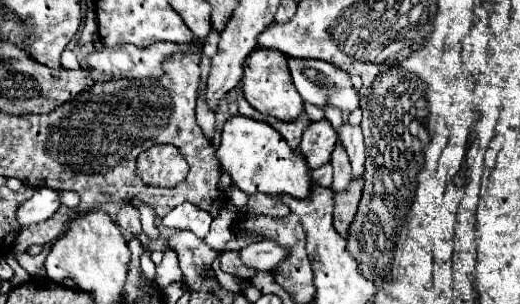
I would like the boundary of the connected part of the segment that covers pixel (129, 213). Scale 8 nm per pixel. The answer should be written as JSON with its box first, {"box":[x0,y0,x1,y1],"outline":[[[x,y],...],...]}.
{"box":[117,203,141,237],"outline":[[[125,203],[125,207],[117,215],[117,225],[127,231],[131,237],[141,235],[141,221],[139,221],[139,211],[131,207],[131,203]]]}

